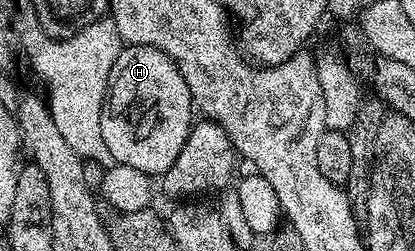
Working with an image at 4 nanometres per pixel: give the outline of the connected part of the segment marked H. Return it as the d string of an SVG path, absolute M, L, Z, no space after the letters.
M127 45L108 75L108 93L99 121L113 163L161 176L174 164L187 140L194 105L181 72L166 53L154 47Z

